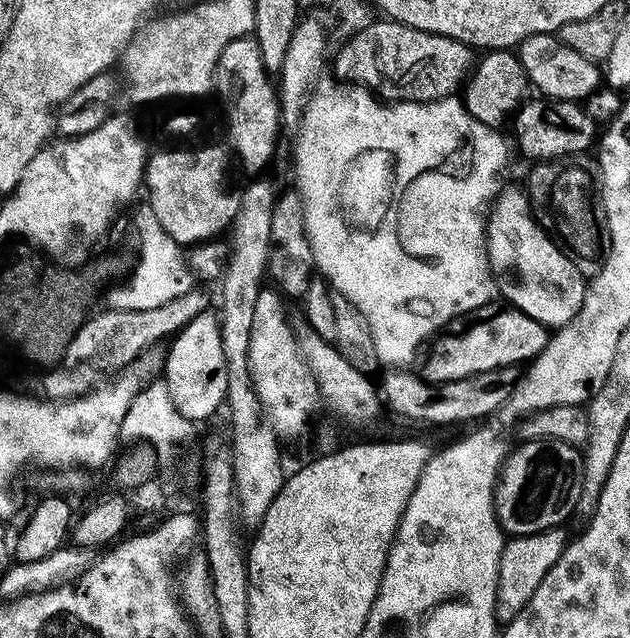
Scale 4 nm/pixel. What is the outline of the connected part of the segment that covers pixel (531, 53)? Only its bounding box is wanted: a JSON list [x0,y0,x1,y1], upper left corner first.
[516,34,600,102]

